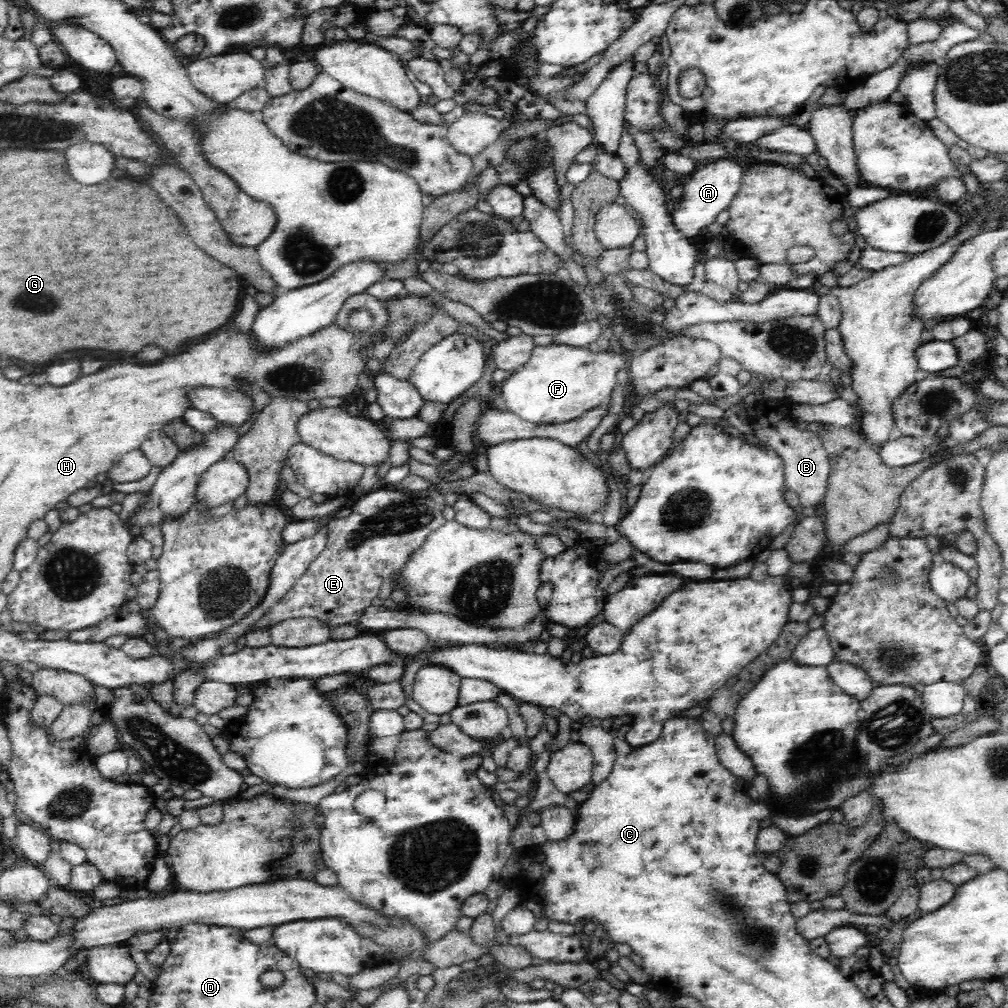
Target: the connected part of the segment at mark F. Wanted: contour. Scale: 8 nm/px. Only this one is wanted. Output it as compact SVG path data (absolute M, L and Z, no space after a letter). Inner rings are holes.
M553 343L548 346L535 345L532 348L528 362L515 370L507 379L497 387L498 392L504 397L507 410L517 414L521 419L534 424L558 424L580 418L588 410L600 406L605 401L610 401L612 390L616 382L616 374L622 368L627 368L629 356L618 352L599 351L591 352L587 348L559 345Z

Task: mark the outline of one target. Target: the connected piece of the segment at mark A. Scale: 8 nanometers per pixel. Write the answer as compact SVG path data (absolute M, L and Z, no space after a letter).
M728 156L716 161L706 161L700 168L695 168L682 183L684 187L682 196L674 199L671 207L676 228L689 238L702 233L706 227L715 222L722 210L728 208L731 200L739 192L744 174L744 166L740 161Z

